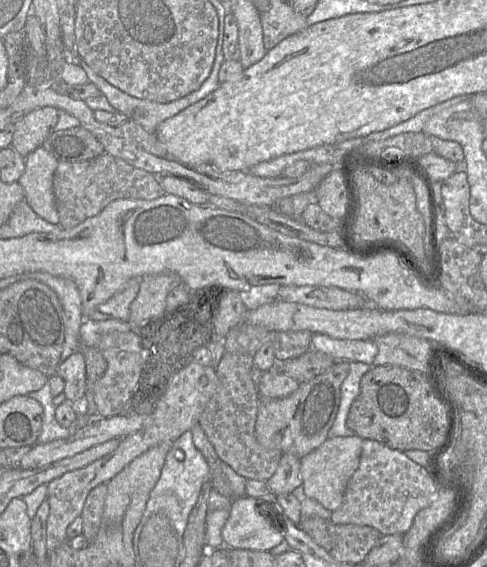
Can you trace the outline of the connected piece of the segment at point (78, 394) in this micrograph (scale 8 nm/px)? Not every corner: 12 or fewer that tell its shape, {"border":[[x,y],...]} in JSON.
{"border":[[79,350],[58,365],[63,394],[85,397],[86,364]]}

